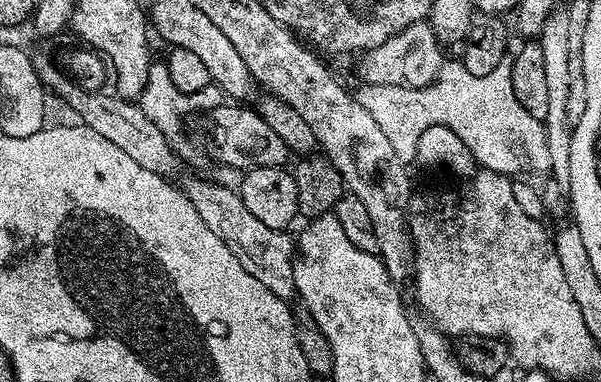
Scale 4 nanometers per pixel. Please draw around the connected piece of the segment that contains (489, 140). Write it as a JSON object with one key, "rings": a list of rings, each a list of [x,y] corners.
{"rings":[[[503,58],[493,69],[493,73],[474,75],[465,69],[461,61],[444,62],[443,68],[437,73],[437,77],[427,87],[407,87],[397,85],[365,85],[361,91],[356,92],[358,102],[369,110],[381,133],[385,133],[386,139],[391,143],[397,157],[405,161],[414,160],[417,153],[417,137],[425,133],[433,125],[445,125],[465,141],[469,153],[473,153],[476,164],[484,171],[501,173],[508,177],[515,177],[518,171],[526,167],[532,167],[535,171],[546,172],[550,168],[549,145],[547,144],[547,129],[542,122],[535,120],[522,108],[522,105],[513,95],[512,82],[510,81],[511,59]]]}

